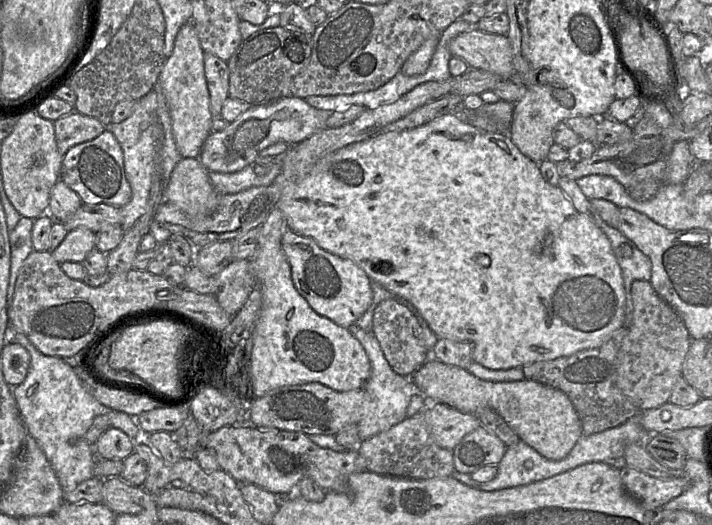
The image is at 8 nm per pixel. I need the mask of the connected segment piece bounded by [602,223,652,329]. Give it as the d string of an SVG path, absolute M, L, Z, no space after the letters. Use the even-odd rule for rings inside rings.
M607 223L602 225L602 231L609 239L614 256L621 268L626 296L623 326L628 329L633 315L632 284L637 280L650 281L651 259L640 251L633 241Z

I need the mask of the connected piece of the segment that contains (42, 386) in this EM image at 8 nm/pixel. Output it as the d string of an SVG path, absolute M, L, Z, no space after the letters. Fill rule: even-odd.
M9 319L8 340L21 344L30 354L30 365L24 381L11 389L27 433L43 450L64 493L94 477L96 453L94 445L88 443L84 435L95 417L106 414L110 427L122 430L134 442L145 441L145 436L149 434L144 433L137 424L138 416L130 416L102 405L82 385L70 360L41 353L22 332L12 327Z

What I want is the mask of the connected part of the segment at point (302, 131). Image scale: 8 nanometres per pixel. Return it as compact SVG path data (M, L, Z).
M295 97L282 98L266 105L248 106L225 129L210 133L198 158L209 172L235 173L254 164L260 152L275 143L296 145L325 129L331 114L332 112L316 109L304 99Z

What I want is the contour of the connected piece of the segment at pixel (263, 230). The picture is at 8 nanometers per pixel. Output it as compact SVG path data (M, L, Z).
M274 208L266 221L259 227L260 234L256 254L250 259L255 277L255 287L261 291L262 306L259 319L253 331L253 347L250 360L244 367L244 394L262 397L268 392L293 385L303 385L311 382L320 383L338 392L362 389L371 373L369 358L353 334L330 319L317 314L296 290L291 267L282 250L282 234L286 222L282 212Z

